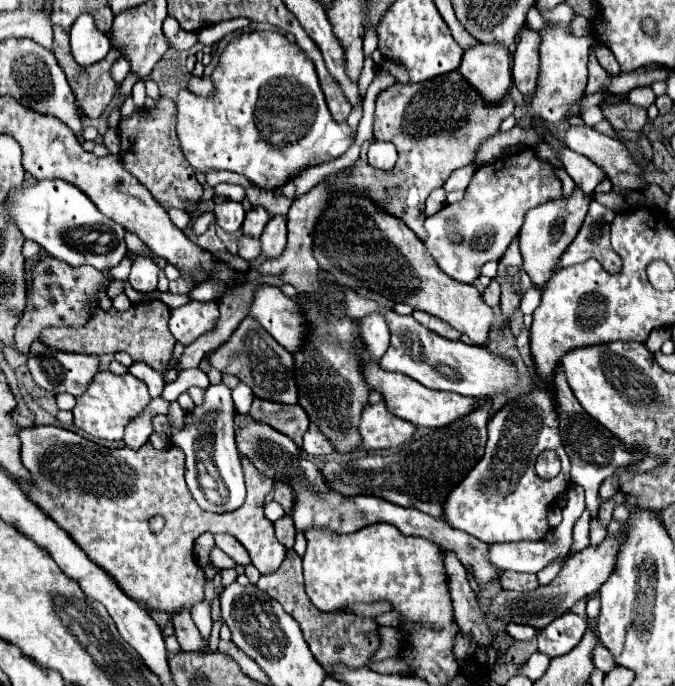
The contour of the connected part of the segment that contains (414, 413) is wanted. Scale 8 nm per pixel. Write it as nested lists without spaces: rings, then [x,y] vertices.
[[[368,362],[364,368],[364,376],[366,382],[374,388],[374,390],[382,390],[384,400],[388,410],[404,420],[410,420],[416,426],[426,426],[426,428],[444,428],[450,426],[454,420],[464,418],[466,414],[474,412],[480,404],[474,398],[468,396],[460,396],[454,392],[436,392],[436,390],[428,390],[422,384],[410,380],[408,376],[402,376],[400,372],[384,372],[378,362]]]

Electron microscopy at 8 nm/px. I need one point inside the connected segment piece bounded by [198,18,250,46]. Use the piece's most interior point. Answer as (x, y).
(208, 36)

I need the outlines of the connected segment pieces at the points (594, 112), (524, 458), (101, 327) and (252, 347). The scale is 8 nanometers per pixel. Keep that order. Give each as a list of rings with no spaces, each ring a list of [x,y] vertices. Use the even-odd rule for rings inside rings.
[[[598,106],[590,107],[581,115],[581,117],[583,118],[584,122],[590,127],[593,127],[594,125],[605,119],[604,114]]]
[[[534,386],[534,390],[512,404],[506,404],[490,422],[488,422],[488,444],[486,452],[476,464],[476,468],[466,476],[448,496],[444,516],[446,522],[452,528],[458,528],[462,532],[468,532],[476,538],[480,538],[486,544],[494,542],[520,542],[520,540],[542,540],[544,534],[550,530],[546,522],[546,512],[554,504],[554,500],[570,486],[570,460],[564,452],[560,434],[558,434],[558,420],[554,414],[554,400],[550,394],[540,390],[540,386]],[[544,450],[554,450],[562,462],[560,476],[554,480],[540,480],[534,472],[536,456]]]
[[[148,298],[138,304],[132,304],[124,312],[118,312],[114,308],[104,310],[102,306],[94,306],[88,324],[84,324],[82,328],[47,327],[42,330],[39,339],[50,348],[74,350],[80,354],[126,352],[132,356],[132,360],[140,360],[140,362],[144,360],[152,368],[162,370],[162,366],[168,364],[172,356],[172,348],[176,344],[172,332],[168,330],[168,318],[170,318],[170,308],[156,298]]]
[[[244,318],[242,324],[234,330],[230,340],[222,344],[218,350],[206,354],[206,360],[224,374],[238,376],[244,384],[248,384],[254,396],[282,402],[282,404],[296,404],[298,392],[294,384],[294,360],[288,350],[284,350],[266,330],[262,330],[252,318]]]

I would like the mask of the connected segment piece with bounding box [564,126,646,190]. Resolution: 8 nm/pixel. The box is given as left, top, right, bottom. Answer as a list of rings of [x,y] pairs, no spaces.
[[[570,126],[564,136],[564,144],[584,156],[590,156],[596,164],[602,164],[610,180],[620,190],[642,190],[646,182],[638,178],[642,170],[634,164],[628,150],[618,138],[604,136],[588,126]]]

